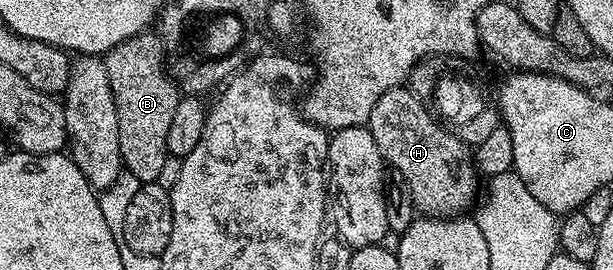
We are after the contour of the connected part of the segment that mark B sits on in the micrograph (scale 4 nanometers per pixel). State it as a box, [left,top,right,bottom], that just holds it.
[103,32,182,183]

